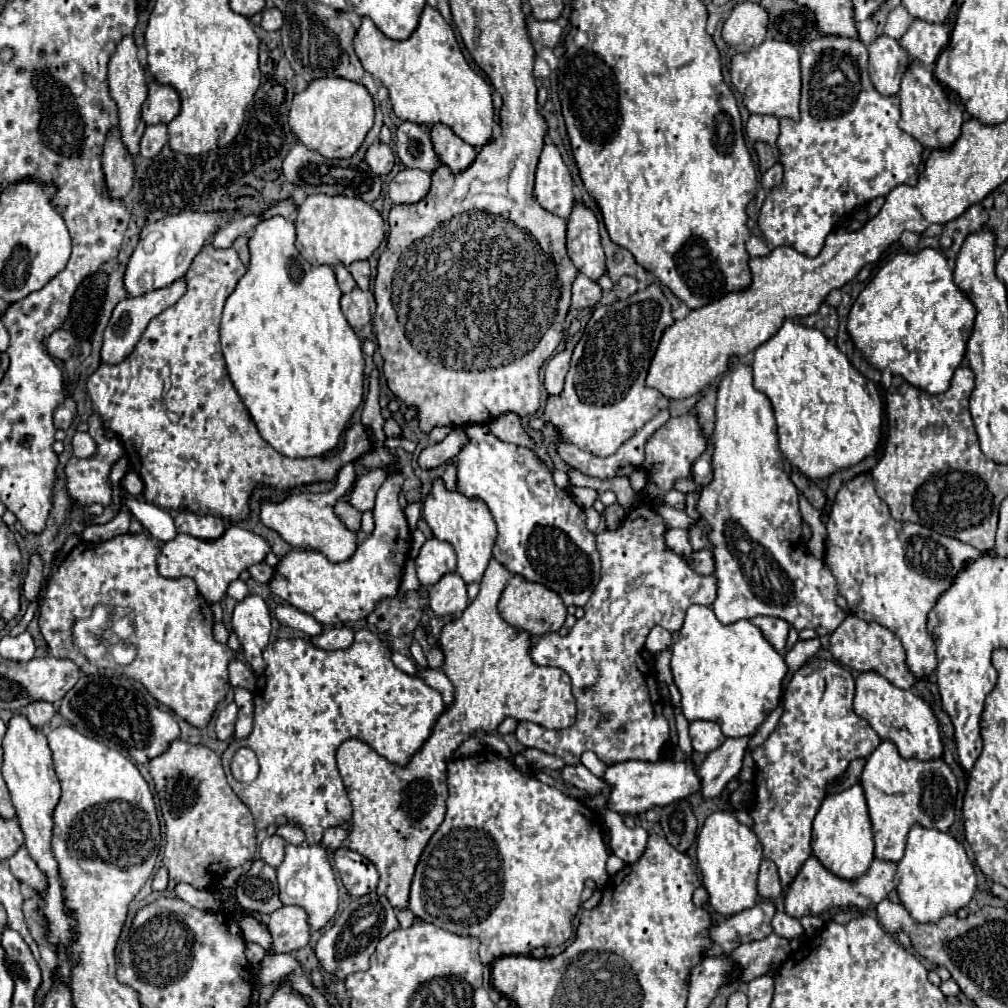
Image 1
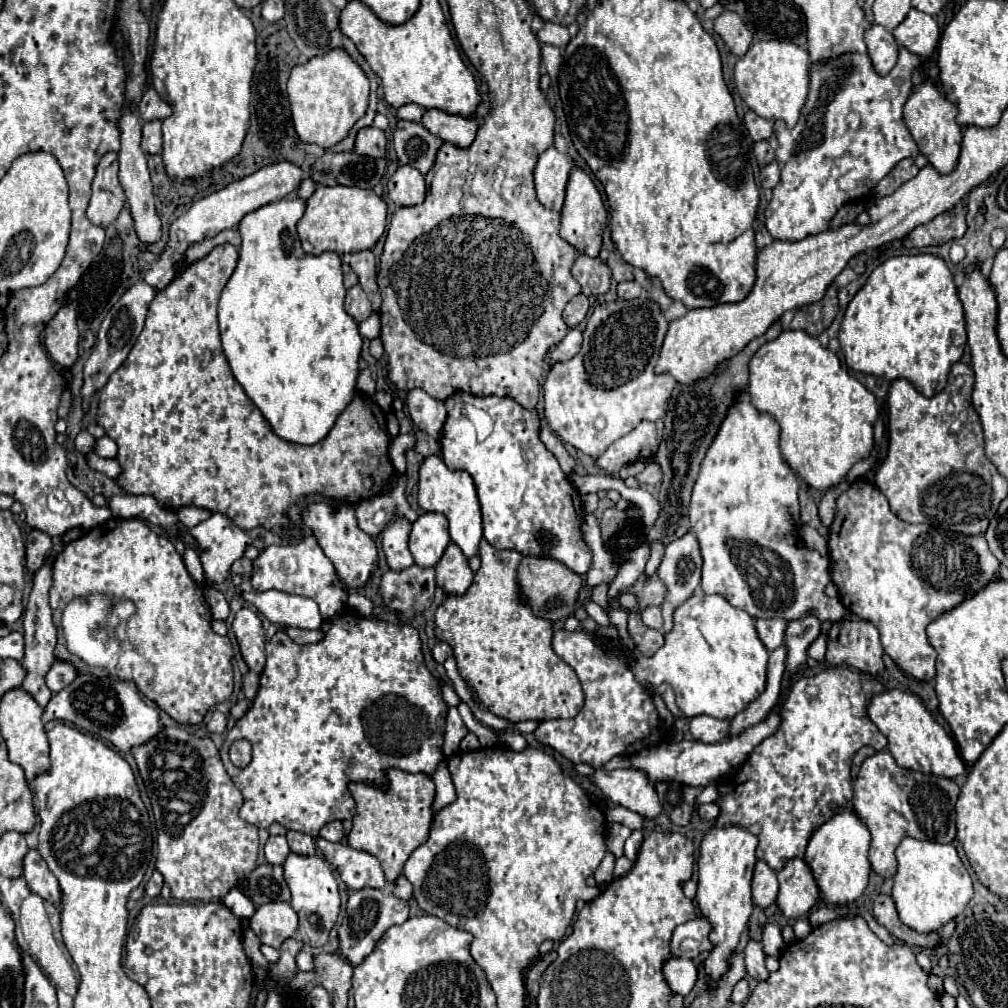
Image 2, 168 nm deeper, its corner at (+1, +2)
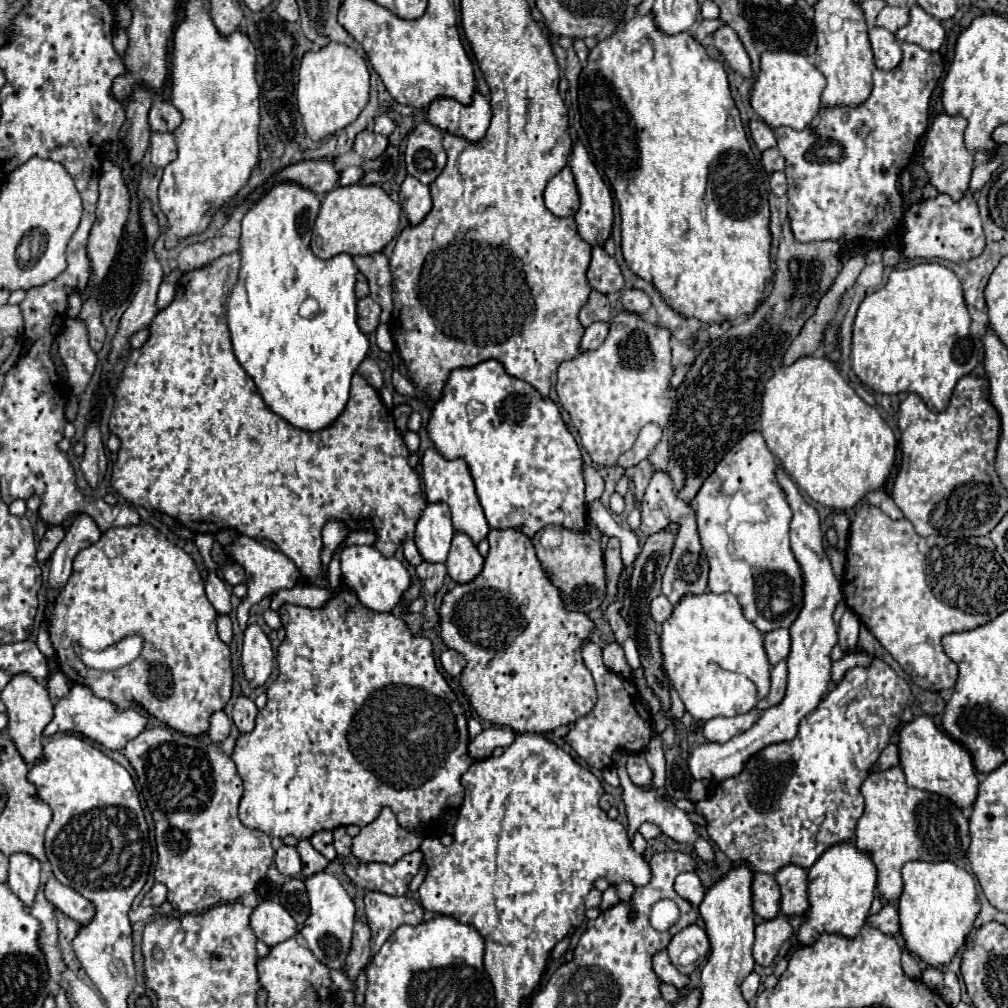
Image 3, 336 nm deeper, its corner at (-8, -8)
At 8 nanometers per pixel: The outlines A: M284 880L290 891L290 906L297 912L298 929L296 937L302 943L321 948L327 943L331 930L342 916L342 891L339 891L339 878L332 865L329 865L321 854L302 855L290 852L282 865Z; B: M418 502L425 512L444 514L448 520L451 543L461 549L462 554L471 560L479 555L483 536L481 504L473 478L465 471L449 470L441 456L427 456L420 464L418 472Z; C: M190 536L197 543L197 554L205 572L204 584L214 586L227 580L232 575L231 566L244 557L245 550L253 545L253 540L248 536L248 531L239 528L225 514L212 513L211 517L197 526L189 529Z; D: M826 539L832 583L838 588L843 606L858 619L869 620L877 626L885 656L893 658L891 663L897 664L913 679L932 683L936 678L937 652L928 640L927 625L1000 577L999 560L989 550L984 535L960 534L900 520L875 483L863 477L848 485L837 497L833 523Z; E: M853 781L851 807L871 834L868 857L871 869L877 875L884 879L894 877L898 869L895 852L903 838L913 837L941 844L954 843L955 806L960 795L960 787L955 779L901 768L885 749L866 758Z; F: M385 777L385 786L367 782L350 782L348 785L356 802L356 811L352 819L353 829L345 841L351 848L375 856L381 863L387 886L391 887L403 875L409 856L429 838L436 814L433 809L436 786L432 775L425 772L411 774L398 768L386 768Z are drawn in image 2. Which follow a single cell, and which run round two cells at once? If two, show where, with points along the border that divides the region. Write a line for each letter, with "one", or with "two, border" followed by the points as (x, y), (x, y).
A: one
B: one
C: one
D: one
E: one
F: one

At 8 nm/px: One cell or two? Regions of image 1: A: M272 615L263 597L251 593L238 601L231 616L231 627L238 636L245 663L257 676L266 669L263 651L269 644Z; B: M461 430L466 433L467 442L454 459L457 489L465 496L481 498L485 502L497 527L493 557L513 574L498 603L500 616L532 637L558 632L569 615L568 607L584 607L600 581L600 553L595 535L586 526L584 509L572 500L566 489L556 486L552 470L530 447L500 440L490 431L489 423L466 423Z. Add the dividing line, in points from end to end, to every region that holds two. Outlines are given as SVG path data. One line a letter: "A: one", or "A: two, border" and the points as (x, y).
A: one
B: two, border (513, 575), (520, 573), (527, 579), (544, 583), (560, 594), (567, 607)

